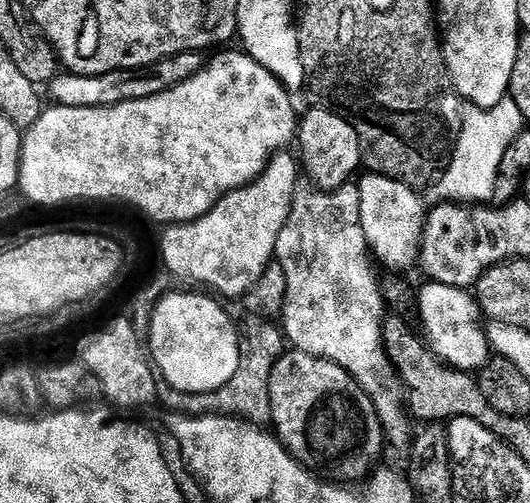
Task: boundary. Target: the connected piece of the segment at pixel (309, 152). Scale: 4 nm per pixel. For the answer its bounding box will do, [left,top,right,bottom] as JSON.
[298,107,361,193]

